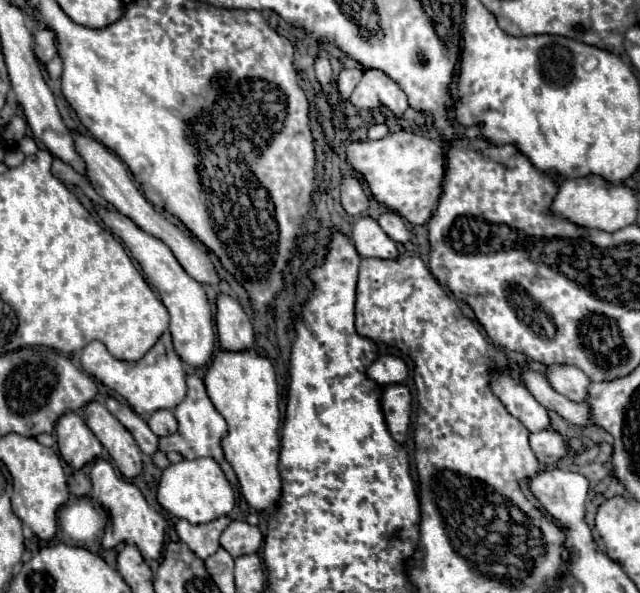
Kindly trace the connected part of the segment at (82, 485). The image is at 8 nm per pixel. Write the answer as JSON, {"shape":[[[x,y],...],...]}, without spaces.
{"shape":[[[82,471],[72,473],[70,479],[68,479],[68,489],[70,489],[70,493],[76,495],[76,497],[84,497],[84,495],[88,495],[90,489],[92,489],[92,485],[90,485],[90,477],[88,477],[86,473],[82,473]]]}

